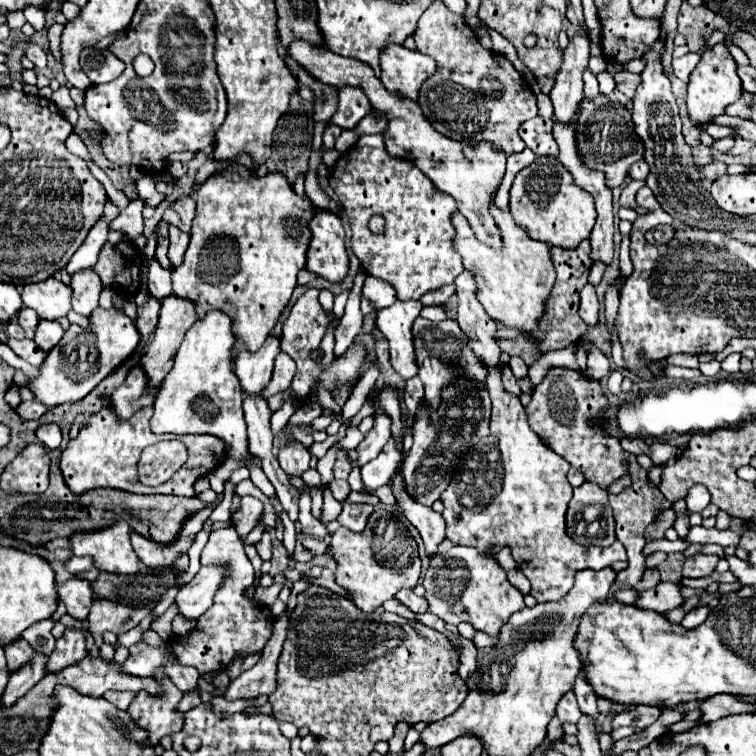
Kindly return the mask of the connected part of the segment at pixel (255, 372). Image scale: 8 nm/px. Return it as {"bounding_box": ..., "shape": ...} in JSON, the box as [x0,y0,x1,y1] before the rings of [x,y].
{"bounding_box":[235,335,281,395],"shape":[[[269,335],[259,351],[241,349],[241,353],[235,359],[235,375],[239,377],[245,393],[261,395],[261,391],[267,385],[267,379],[271,379],[273,359],[279,351],[281,339],[275,335]]]}

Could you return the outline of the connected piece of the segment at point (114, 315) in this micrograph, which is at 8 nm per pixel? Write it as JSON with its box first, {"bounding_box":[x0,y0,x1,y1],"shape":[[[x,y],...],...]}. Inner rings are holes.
{"bounding_box":[27,307,139,407],"shape":[[[97,307],[91,313],[89,327],[71,325],[63,339],[45,355],[39,375],[29,379],[27,389],[35,395],[35,401],[41,401],[45,407],[55,407],[61,403],[75,403],[93,391],[103,377],[107,377],[115,367],[119,367],[127,357],[135,353],[139,345],[139,333],[133,321],[125,315],[123,309]],[[73,357],[73,363],[69,363]]]}

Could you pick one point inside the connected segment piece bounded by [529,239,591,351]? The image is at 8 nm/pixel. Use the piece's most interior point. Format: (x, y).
(561, 323)

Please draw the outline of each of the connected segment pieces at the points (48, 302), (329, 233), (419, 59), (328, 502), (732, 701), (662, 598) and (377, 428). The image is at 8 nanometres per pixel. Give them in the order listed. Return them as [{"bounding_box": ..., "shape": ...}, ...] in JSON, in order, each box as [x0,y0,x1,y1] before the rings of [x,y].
[{"bounding_box":[21,277,71,321],"shape":[[[55,277],[25,285],[21,297],[25,307],[35,309],[39,319],[57,321],[71,309],[71,287]]]},{"bounding_box":[307,209,347,283],"shape":[[[315,209],[315,216],[309,222],[312,232],[307,269],[337,283],[347,275],[347,253],[345,253],[345,231],[341,219],[325,209]]]},{"bounding_box":[381,43,435,101],"shape":[[[389,43],[381,53],[381,71],[381,81],[387,91],[415,101],[421,83],[435,73],[435,61],[405,45]]]},{"bounding_box":[320,489,341,524],"shape":[[[325,489],[325,493],[323,493],[323,508],[322,515],[320,517],[320,522],[322,524],[327,524],[330,521],[337,519],[337,515],[341,513],[341,503],[329,493],[329,489]]]},{"bounding_box":[699,695,753,723],"shape":[[[715,695],[711,699],[705,699],[699,709],[701,709],[699,723],[709,723],[731,713],[753,713],[751,703],[739,701],[737,697],[731,695]]]},{"bounding_box":[635,583,683,613],"shape":[[[659,583],[653,589],[641,591],[641,597],[635,605],[643,607],[643,609],[657,611],[657,613],[667,613],[667,611],[675,609],[681,603],[683,603],[683,599],[681,599],[679,589],[677,589],[675,583]]]},{"bounding_box":[357,417,391,467],"shape":[[[375,417],[373,429],[367,433],[367,437],[357,447],[357,455],[359,455],[357,465],[359,467],[363,467],[365,463],[369,463],[371,459],[375,459],[381,453],[381,449],[385,447],[385,443],[391,437],[389,425],[391,425],[391,421],[387,421],[387,417]]]}]

